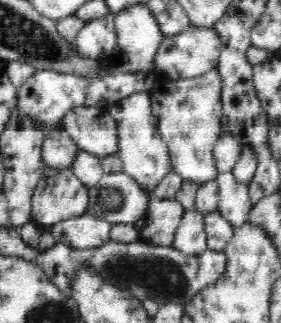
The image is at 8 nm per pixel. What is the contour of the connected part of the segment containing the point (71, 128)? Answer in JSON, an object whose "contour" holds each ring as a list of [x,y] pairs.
{"contour":[[[79,107],[64,115],[61,131],[80,151],[105,158],[118,154],[117,123],[106,108]]]}

